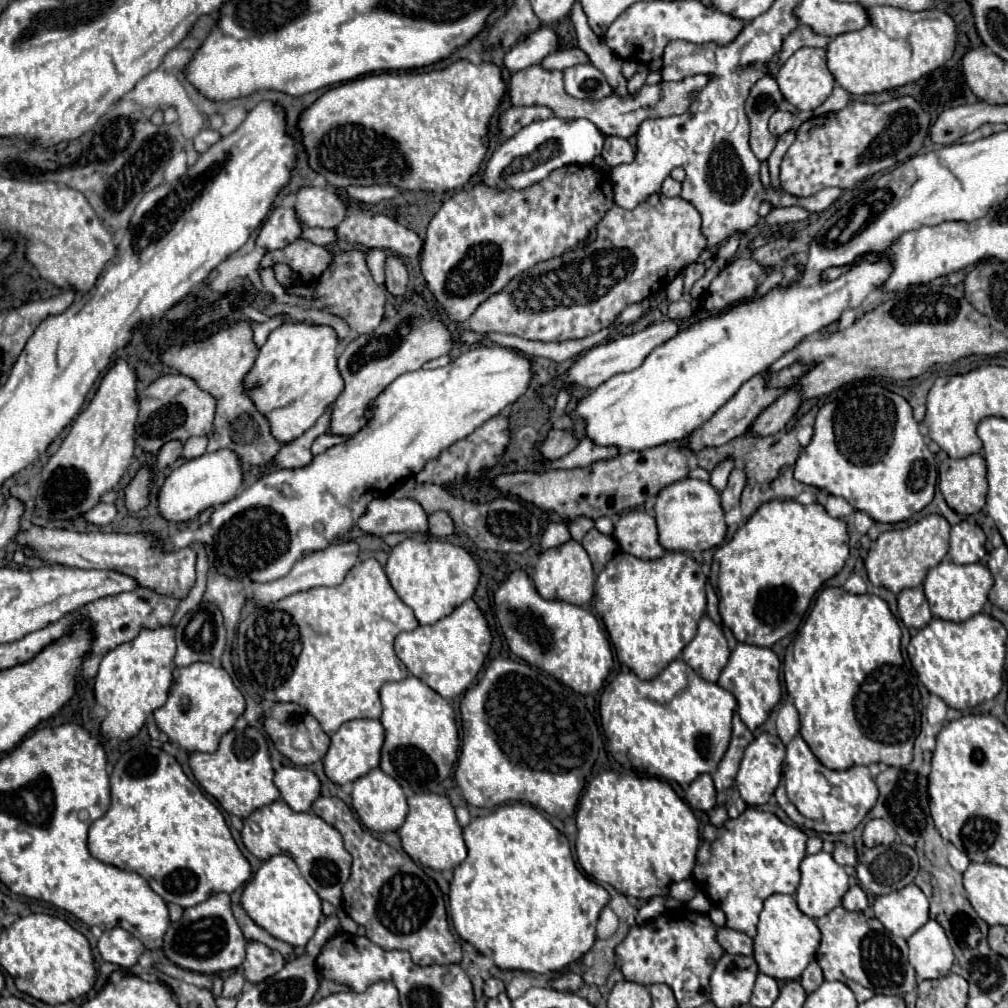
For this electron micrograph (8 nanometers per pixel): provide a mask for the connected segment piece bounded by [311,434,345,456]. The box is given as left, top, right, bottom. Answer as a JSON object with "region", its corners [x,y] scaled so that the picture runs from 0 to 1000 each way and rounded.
{"region":[[[320,431],[320,433],[316,433],[316,435],[311,438],[311,442],[309,442],[309,450],[311,450],[311,452],[320,450],[324,444],[328,444],[328,442],[332,442],[332,440],[338,440],[340,437],[342,437],[342,435],[338,435],[338,433]]]}

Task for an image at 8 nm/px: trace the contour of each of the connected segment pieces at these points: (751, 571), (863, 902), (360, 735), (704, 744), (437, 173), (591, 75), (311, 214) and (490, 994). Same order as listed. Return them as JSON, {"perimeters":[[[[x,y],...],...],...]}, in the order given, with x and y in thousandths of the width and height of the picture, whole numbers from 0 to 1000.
{"perimeters":[[[[767,496],[767,498],[757,500],[757,502],[755,502],[755,504],[753,504],[753,506],[751,506],[751,508],[749,508],[749,510],[747,510],[731,528],[729,528],[729,532],[727,532],[723,538],[719,538],[717,542],[711,544],[711,548],[708,548],[703,576],[712,586],[713,609],[715,609],[717,619],[719,619],[721,623],[725,623],[725,627],[729,629],[729,633],[731,633],[733,637],[747,639],[747,641],[757,641],[757,643],[767,641],[771,635],[775,635],[775,633],[779,633],[779,631],[783,631],[783,629],[787,629],[787,627],[791,625],[791,621],[795,619],[795,615],[797,615],[797,611],[799,611],[799,607],[801,607],[801,603],[803,603],[803,599],[805,599],[809,587],[816,581],[818,575],[826,573],[830,567],[834,567],[834,563],[838,562],[838,556],[840,556],[840,554],[842,554],[840,520],[838,520],[834,514],[822,512],[820,506],[818,506],[814,500],[797,502],[797,500],[789,498],[789,496],[777,496],[777,498]]],[[[846,877],[844,881],[842,881],[842,885],[836,889],[836,901],[838,903],[848,903],[848,905],[856,905],[858,901],[860,901],[860,889],[858,889],[858,885],[854,883],[854,879],[850,879],[850,877]]],[[[348,714],[342,716],[332,728],[328,728],[328,740],[324,750],[320,752],[322,768],[332,778],[352,776],[354,772],[362,770],[366,764],[376,760],[378,754],[378,740],[382,734],[382,722],[376,714]]],[[[674,653],[668,655],[648,675],[634,675],[622,661],[618,660],[614,671],[598,683],[594,696],[598,724],[608,750],[614,748],[614,752],[622,752],[626,762],[636,770],[660,772],[676,780],[686,778],[695,768],[707,768],[711,764],[711,758],[721,746],[725,734],[725,712],[729,702],[731,694],[725,687],[721,687],[713,679],[693,673],[689,665]]],[[[453,60],[438,69],[428,71],[376,71],[376,73],[364,73],[358,77],[352,77],[348,81],[336,83],[328,89],[324,89],[320,95],[316,95],[307,107],[303,107],[295,119],[295,127],[301,135],[301,147],[307,157],[307,165],[311,171],[322,175],[324,183],[340,188],[344,185],[370,185],[370,183],[390,183],[398,188],[428,188],[428,190],[443,190],[443,188],[455,188],[459,187],[469,173],[475,171],[475,165],[479,161],[479,155],[483,151],[483,123],[495,105],[497,97],[501,93],[501,81],[497,77],[497,69],[489,62],[477,62],[467,63],[465,60]]],[[[572,63],[561,67],[559,81],[561,91],[574,99],[596,99],[608,93],[598,71],[594,71],[588,63]]],[[[297,187],[291,206],[295,218],[303,224],[332,226],[340,218],[340,200],[324,187]]],[[[483,970],[481,978],[479,978],[479,984],[481,984],[483,990],[491,990],[497,984],[501,984],[501,976],[497,972],[493,972],[493,970]]]]}

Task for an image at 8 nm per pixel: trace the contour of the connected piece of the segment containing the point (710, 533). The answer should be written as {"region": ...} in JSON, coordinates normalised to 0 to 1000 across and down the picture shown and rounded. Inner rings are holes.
{"region":[[[688,474],[668,478],[654,488],[650,498],[650,516],[654,524],[654,540],[660,546],[697,548],[713,542],[721,530],[713,488],[703,478]]]}

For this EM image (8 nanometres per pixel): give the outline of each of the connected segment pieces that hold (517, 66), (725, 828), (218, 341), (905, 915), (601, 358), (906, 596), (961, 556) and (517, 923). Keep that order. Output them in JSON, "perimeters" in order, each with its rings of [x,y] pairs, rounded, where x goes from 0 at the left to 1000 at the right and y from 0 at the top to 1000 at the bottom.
{"perimeters":[[[[535,28],[527,32],[521,40],[511,44],[499,58],[499,63],[505,71],[513,71],[519,67],[525,67],[527,63],[537,63],[541,56],[551,52],[553,48],[553,36],[547,28]]],[[[741,802],[733,812],[721,813],[713,821],[699,819],[688,873],[719,905],[721,921],[747,931],[757,895],[767,887],[789,887],[793,879],[793,857],[799,851],[799,835],[801,829],[791,819],[777,817],[765,806]]],[[[237,319],[229,325],[217,327],[207,337],[193,341],[182,341],[178,337],[178,331],[172,331],[172,335],[168,337],[168,347],[160,353],[166,363],[176,365],[182,373],[193,377],[199,387],[207,389],[215,397],[215,411],[211,427],[207,429],[205,448],[227,444],[235,450],[237,458],[249,462],[267,460],[273,454],[275,446],[281,442],[269,433],[265,417],[253,407],[253,401],[249,401],[241,385],[241,373],[249,367],[255,349],[257,347],[251,341],[249,323],[245,319]]],[[[902,877],[866,897],[868,911],[888,929],[902,931],[922,913],[922,893],[912,879]]],[[[660,317],[660,319],[654,319],[654,321],[646,321],[642,323],[640,327],[632,329],[632,331],[624,331],[624,333],[616,333],[612,337],[604,337],[600,341],[594,341],[586,347],[580,349],[580,353],[576,353],[568,365],[564,367],[564,375],[563,379],[564,381],[574,381],[578,385],[592,385],[594,381],[598,381],[600,377],[604,377],[606,373],[610,371],[616,371],[616,369],[624,369],[624,367],[630,367],[646,349],[648,345],[660,341],[662,337],[666,337],[668,333],[672,333],[676,329],[676,323],[668,317]]],[[[914,583],[896,585],[890,591],[890,595],[892,595],[892,613],[896,615],[896,619],[900,623],[914,625],[926,613],[926,609],[922,605],[922,597],[920,597],[920,593],[918,593]]],[[[959,516],[951,518],[949,522],[943,524],[943,544],[941,552],[947,560],[965,560],[973,558],[979,548],[977,548],[977,528]]],[[[517,796],[499,798],[461,819],[459,833],[465,847],[461,855],[451,861],[445,885],[449,919],[459,933],[469,937],[475,944],[487,942],[487,950],[497,962],[533,966],[557,964],[586,942],[592,931],[590,917],[604,895],[604,885],[572,863],[564,833],[551,823],[535,804]]]]}

